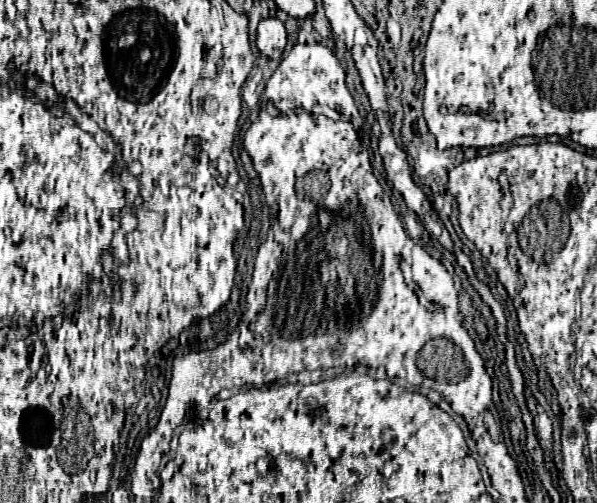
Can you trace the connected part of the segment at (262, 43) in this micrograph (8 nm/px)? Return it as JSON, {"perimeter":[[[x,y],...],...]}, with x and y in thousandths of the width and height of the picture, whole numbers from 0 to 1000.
{"perimeter":[[[462,34],[439,38],[429,58],[429,93],[439,109],[452,117],[469,117],[472,101],[479,93],[479,58],[476,46]]]}

